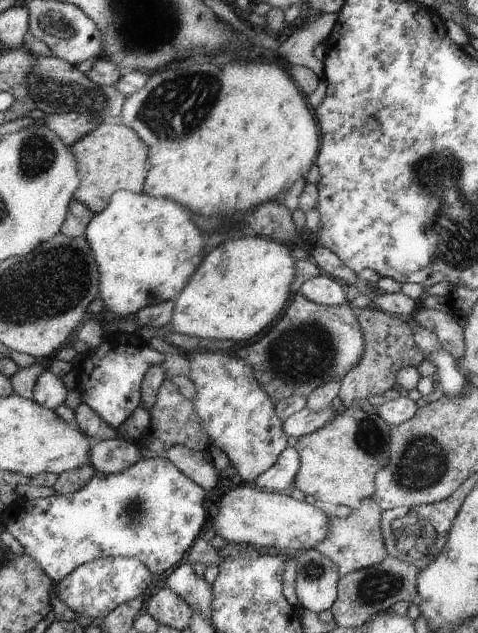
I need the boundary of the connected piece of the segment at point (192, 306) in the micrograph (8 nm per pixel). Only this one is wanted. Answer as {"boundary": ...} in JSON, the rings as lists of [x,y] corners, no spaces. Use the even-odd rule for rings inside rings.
{"boundary":[[[241,237],[241,239],[227,239],[219,243],[213,251],[205,255],[201,267],[193,271],[189,283],[181,289],[181,295],[173,299],[173,313],[169,321],[169,331],[197,337],[197,339],[215,339],[215,341],[247,341],[259,331],[263,331],[279,313],[289,299],[289,285],[295,277],[295,259],[293,247],[285,241],[269,241],[265,237]]]}

